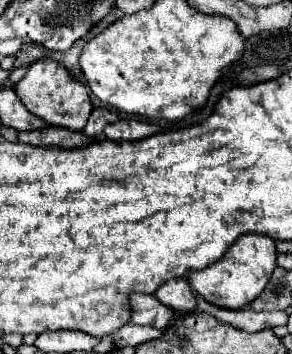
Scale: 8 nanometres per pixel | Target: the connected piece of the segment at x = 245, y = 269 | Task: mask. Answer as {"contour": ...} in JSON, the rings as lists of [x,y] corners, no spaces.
{"contour":[[[246,233],[238,237],[238,241],[234,241],[226,255],[214,265],[208,265],[206,269],[198,271],[188,271],[186,281],[196,293],[200,293],[206,301],[214,305],[222,305],[224,309],[244,309],[264,291],[274,267],[276,267],[274,239],[264,237],[260,233]]]}

